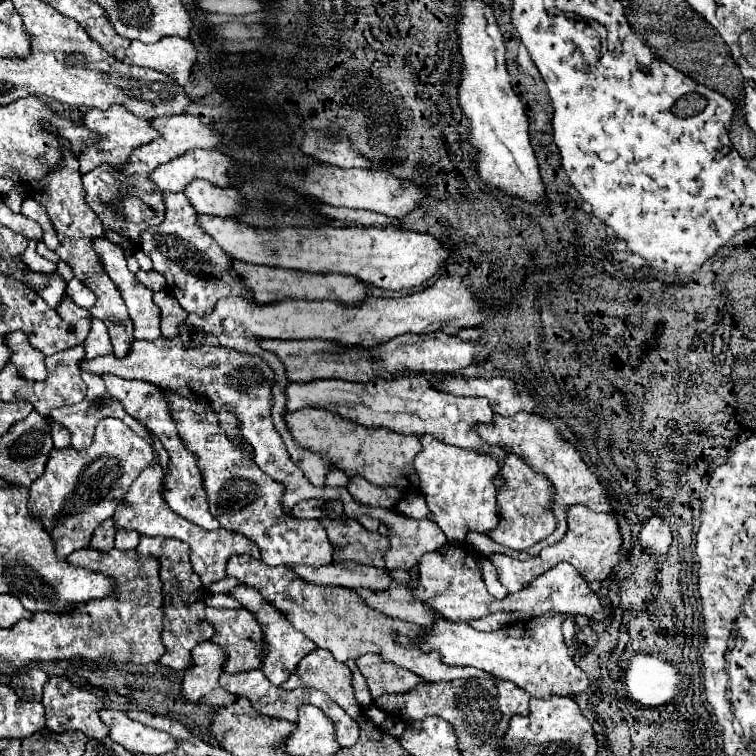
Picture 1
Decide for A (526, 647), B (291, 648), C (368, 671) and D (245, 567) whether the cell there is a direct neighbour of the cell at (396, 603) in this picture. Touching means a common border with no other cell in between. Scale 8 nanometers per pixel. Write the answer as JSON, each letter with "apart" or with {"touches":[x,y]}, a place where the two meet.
{"A":{"touches":[434,622]},"B":"apart","C":"apart","D":{"touches":[389,615]}}

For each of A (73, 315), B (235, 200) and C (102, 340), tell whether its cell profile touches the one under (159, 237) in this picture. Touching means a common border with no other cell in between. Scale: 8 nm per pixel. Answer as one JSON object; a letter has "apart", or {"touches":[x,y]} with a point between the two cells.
{"A":"apart","B":{"touches":[190,203]},"C":"apart"}

